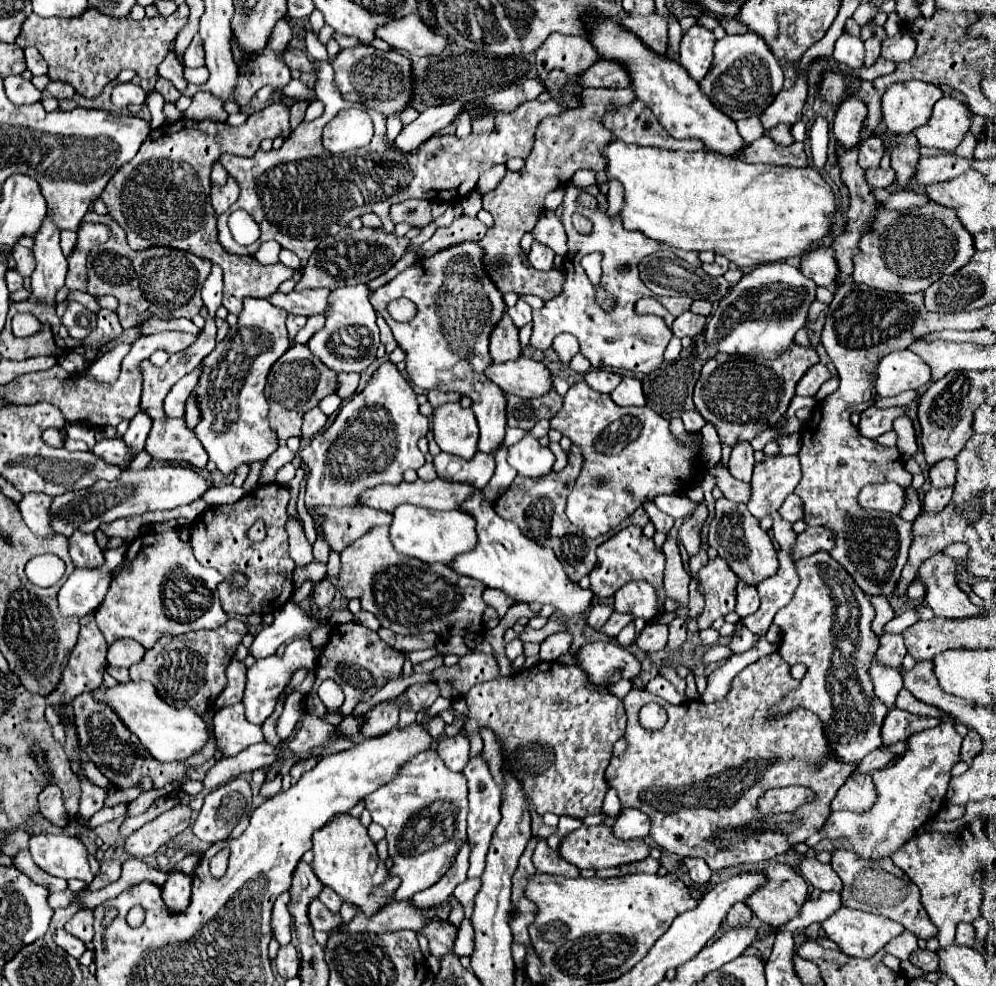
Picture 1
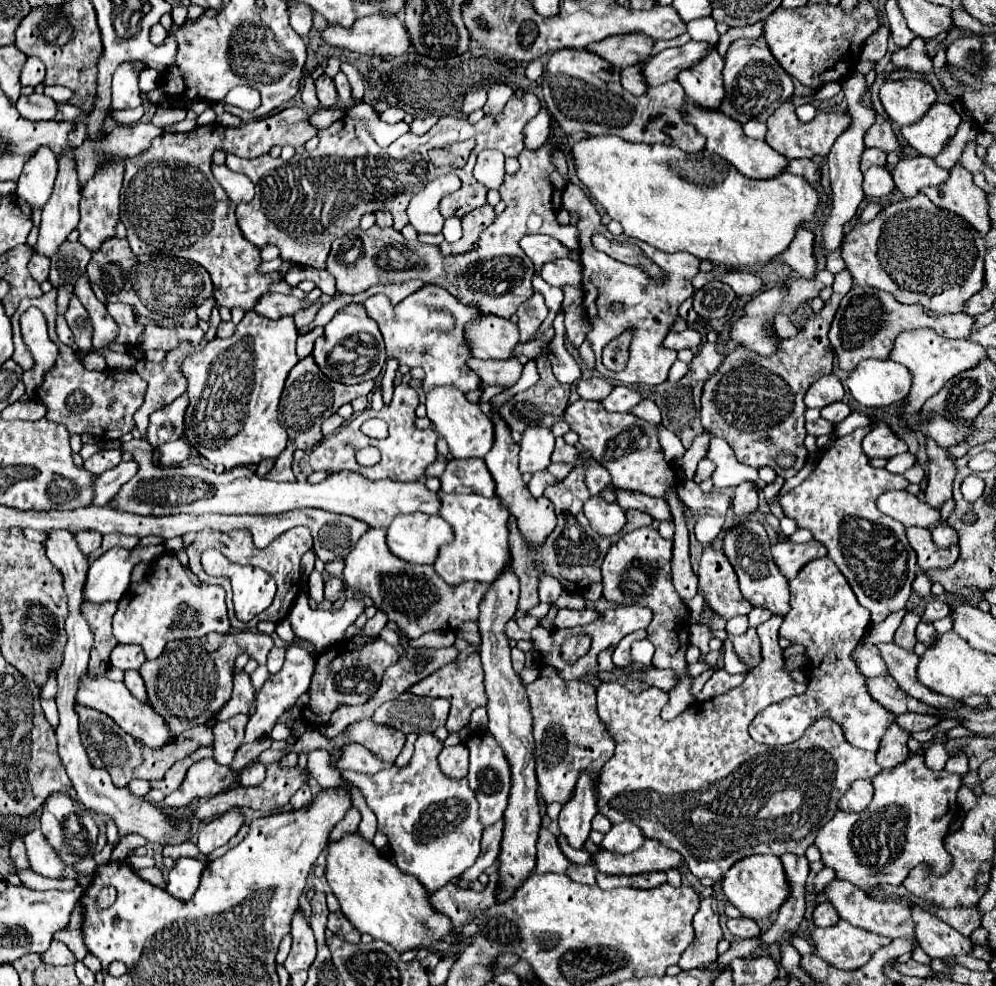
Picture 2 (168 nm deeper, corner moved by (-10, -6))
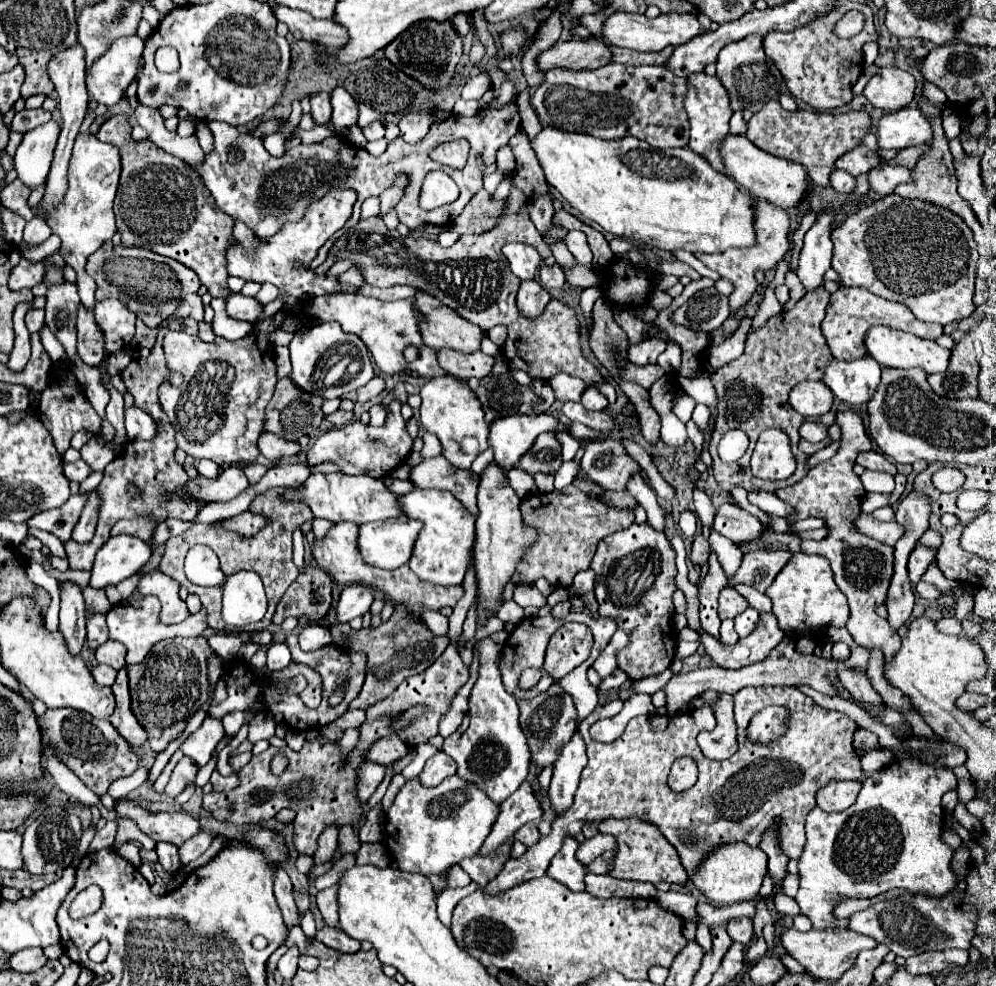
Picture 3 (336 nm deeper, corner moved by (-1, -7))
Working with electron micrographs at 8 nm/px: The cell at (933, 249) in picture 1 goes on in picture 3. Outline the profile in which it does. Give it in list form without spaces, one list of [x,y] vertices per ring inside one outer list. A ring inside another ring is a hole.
[[[897,194],[885,196],[871,206],[849,216],[833,230],[833,270],[839,274],[843,286],[863,286],[877,296],[905,304],[919,320],[949,324],[973,314],[975,272],[977,272],[977,242],[971,228],[951,210],[923,202],[909,200]]]

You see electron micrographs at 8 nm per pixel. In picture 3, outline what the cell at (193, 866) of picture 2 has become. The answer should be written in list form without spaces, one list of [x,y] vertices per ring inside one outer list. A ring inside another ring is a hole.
[[[159,842],[157,844],[157,854],[159,854],[159,864],[163,866],[163,870],[167,874],[179,874],[183,872],[183,864],[179,860],[179,852],[177,852],[177,846],[173,844],[167,844],[167,842]]]

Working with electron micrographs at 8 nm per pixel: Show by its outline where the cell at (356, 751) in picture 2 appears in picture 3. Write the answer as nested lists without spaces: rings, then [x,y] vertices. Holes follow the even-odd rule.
[[[363,760],[361,766],[357,768],[357,794],[363,802],[369,800],[369,796],[375,792],[375,788],[381,784],[383,776],[385,776],[385,766]]]

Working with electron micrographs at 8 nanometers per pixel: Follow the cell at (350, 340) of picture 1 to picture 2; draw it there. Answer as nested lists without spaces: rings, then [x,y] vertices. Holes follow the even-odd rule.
[[[352,303],[340,309],[324,327],[324,335],[314,343],[312,357],[326,377],[330,377],[332,381],[342,381],[344,385],[354,385],[376,379],[380,375],[386,363],[386,349],[378,325],[366,315],[362,305]]]

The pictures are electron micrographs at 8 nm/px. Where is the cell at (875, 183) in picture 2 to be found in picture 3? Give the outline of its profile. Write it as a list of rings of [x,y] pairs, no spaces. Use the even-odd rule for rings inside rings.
[[[833,170],[831,174],[831,186],[837,190],[837,192],[845,192],[845,194],[851,194],[855,190],[855,176],[851,176],[849,172],[845,170]]]

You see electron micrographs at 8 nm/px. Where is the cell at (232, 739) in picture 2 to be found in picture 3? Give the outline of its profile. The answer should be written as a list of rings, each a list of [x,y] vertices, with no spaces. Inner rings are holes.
[[[207,716],[203,724],[181,744],[181,750],[185,756],[189,756],[197,766],[205,766],[211,758],[211,752],[225,736],[223,722],[217,718]]]

